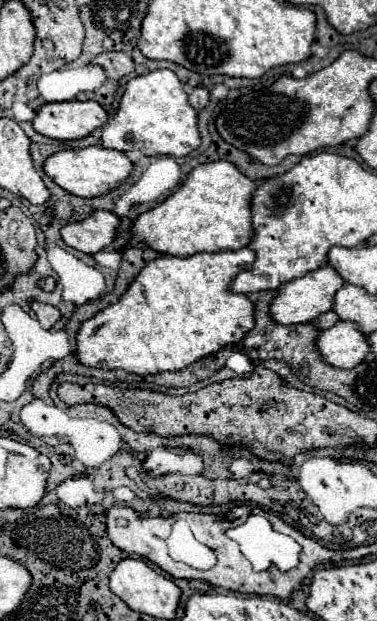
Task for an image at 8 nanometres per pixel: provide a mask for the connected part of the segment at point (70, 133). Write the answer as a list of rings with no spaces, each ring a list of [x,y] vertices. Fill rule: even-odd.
[[[93,100],[53,102],[37,112],[33,126],[39,134],[53,140],[79,140],[101,128],[107,118],[103,106]]]

